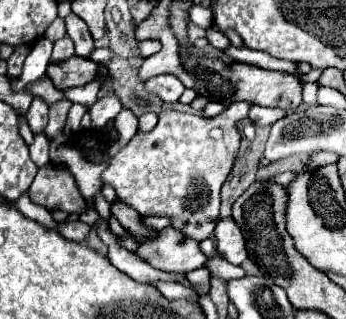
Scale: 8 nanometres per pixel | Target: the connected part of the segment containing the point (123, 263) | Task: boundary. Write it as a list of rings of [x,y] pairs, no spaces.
[[[100,217],[96,221],[96,233],[102,239],[102,243],[108,247],[108,259],[110,259],[110,263],[118,271],[126,273],[128,277],[132,277],[132,279],[136,279],[140,283],[150,283],[154,279],[162,279],[162,281],[176,281],[178,279],[178,275],[172,275],[172,273],[166,273],[166,271],[158,271],[152,265],[148,265],[146,261],[142,261],[138,255],[122,249],[118,245],[118,241],[116,241],[116,235],[110,233],[106,219]]]

